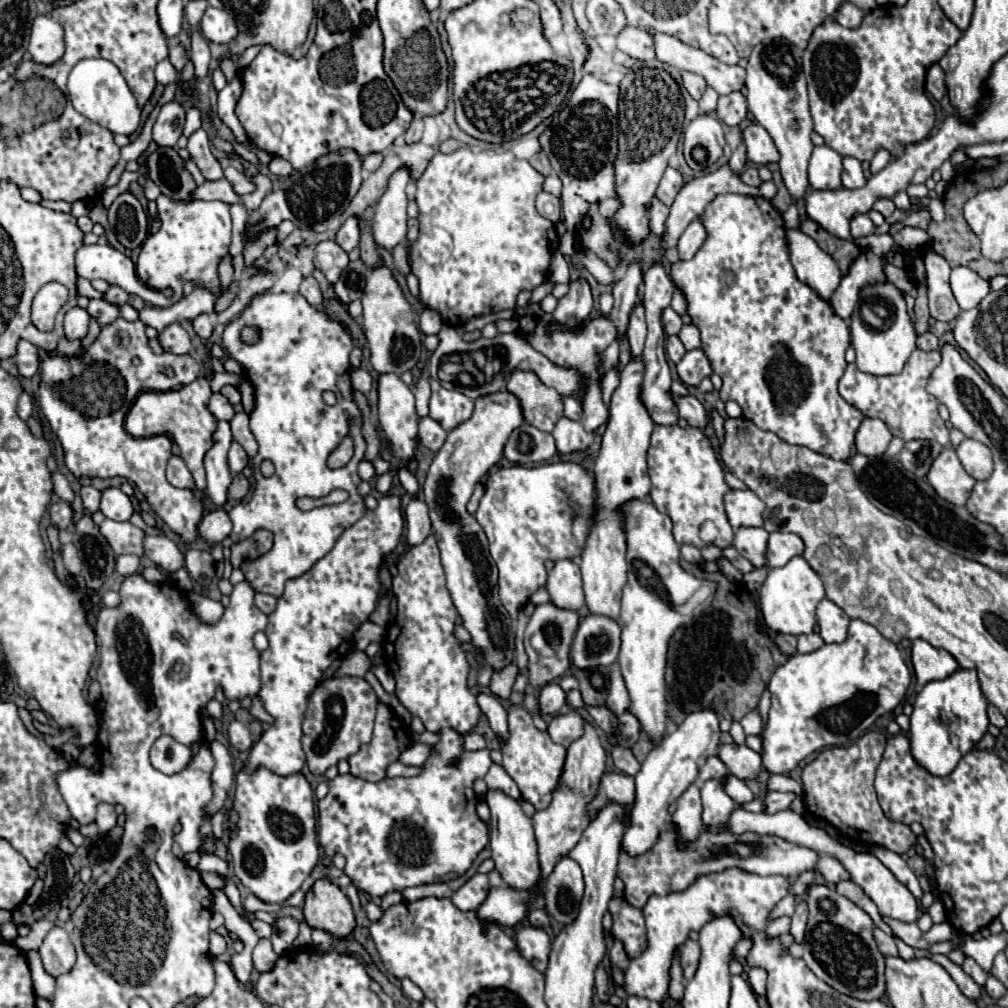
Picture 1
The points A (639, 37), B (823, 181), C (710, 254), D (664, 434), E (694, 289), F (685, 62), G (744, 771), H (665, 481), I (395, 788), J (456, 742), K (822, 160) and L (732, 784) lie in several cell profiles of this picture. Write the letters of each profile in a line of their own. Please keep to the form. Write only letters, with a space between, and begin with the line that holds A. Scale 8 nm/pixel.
A
B K
C E
D H
F
G
I J
L

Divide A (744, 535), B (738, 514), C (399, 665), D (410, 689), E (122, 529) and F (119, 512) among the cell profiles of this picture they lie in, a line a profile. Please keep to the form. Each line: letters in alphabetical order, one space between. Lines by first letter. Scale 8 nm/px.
A
B
C D
E
F

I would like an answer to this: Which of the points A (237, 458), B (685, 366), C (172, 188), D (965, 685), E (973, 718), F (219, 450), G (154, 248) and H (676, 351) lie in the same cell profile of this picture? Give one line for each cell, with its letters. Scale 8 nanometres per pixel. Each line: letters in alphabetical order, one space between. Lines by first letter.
A
B
C
D E
F
G
H

